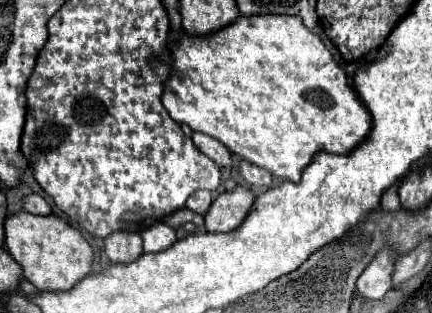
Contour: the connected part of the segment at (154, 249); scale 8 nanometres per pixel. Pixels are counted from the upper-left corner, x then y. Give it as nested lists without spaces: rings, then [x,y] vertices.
[[[154,223],[142,233],[142,239],[144,239],[144,253],[160,253],[176,241],[176,233],[172,227],[164,223]]]

